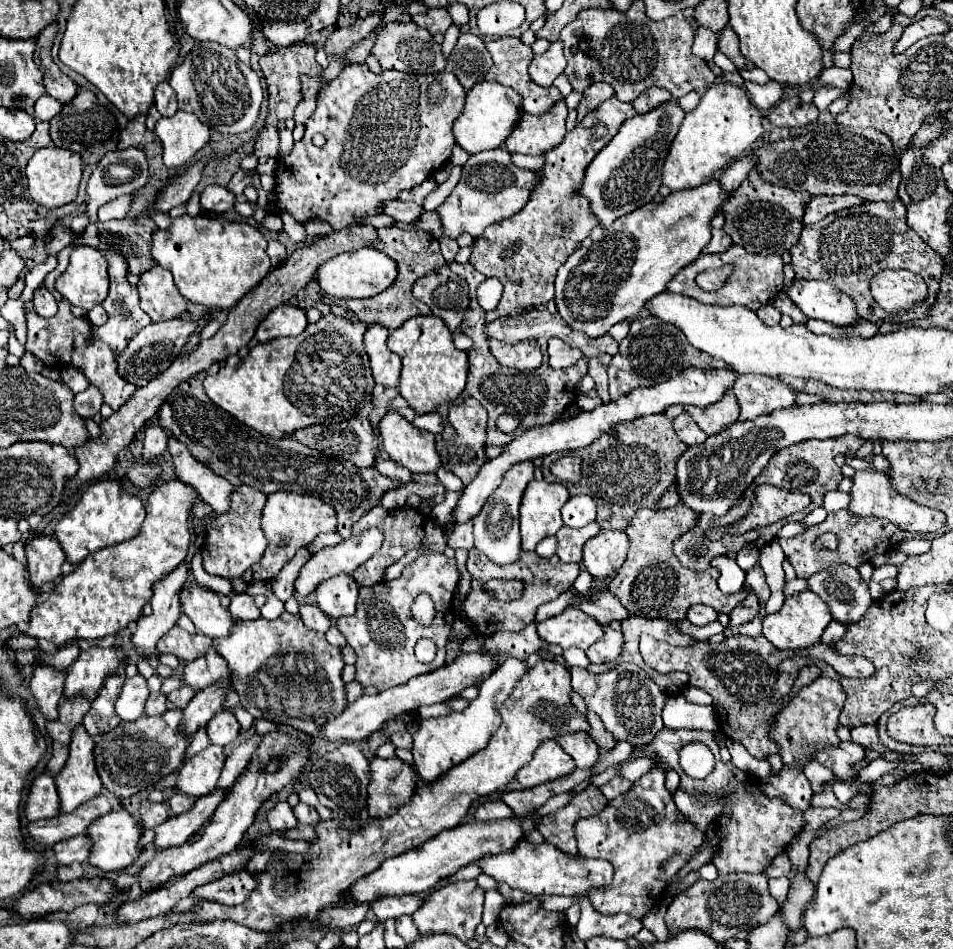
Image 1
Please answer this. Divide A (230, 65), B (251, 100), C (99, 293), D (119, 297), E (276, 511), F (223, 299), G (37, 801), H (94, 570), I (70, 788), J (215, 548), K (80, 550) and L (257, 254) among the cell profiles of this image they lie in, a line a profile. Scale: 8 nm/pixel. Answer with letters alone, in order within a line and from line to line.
A B
C
D
E
F L
G
H
I
J
K

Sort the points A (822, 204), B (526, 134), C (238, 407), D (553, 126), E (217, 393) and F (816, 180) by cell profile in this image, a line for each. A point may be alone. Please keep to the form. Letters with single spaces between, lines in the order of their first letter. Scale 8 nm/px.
A
B D
C E
F

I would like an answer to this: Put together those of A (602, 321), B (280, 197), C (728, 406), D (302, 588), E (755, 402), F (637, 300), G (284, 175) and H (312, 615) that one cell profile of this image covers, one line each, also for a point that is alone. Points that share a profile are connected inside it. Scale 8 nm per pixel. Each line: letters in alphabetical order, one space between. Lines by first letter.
A F
B G
C
D
E
H

